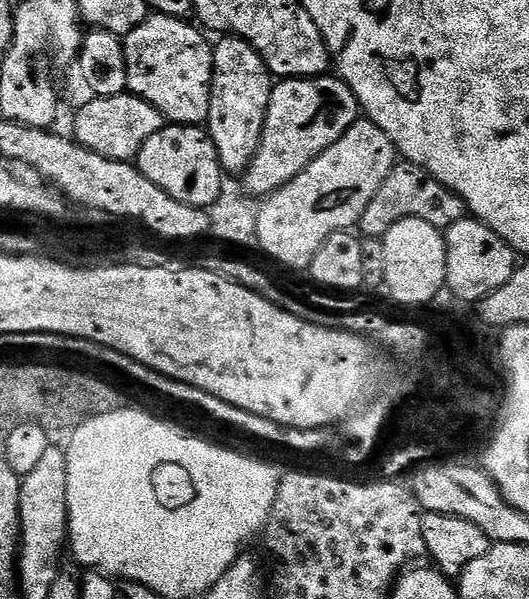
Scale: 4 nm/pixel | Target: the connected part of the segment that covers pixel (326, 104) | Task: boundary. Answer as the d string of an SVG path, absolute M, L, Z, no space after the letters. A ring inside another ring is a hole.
M339 75L305 76L303 78L284 78L272 89L270 106L264 123L264 133L260 139L258 150L250 162L250 166L242 173L244 188L249 197L267 198L273 192L286 186L314 158L318 158L350 126L361 119L362 109L356 101L355 94L346 81Z

